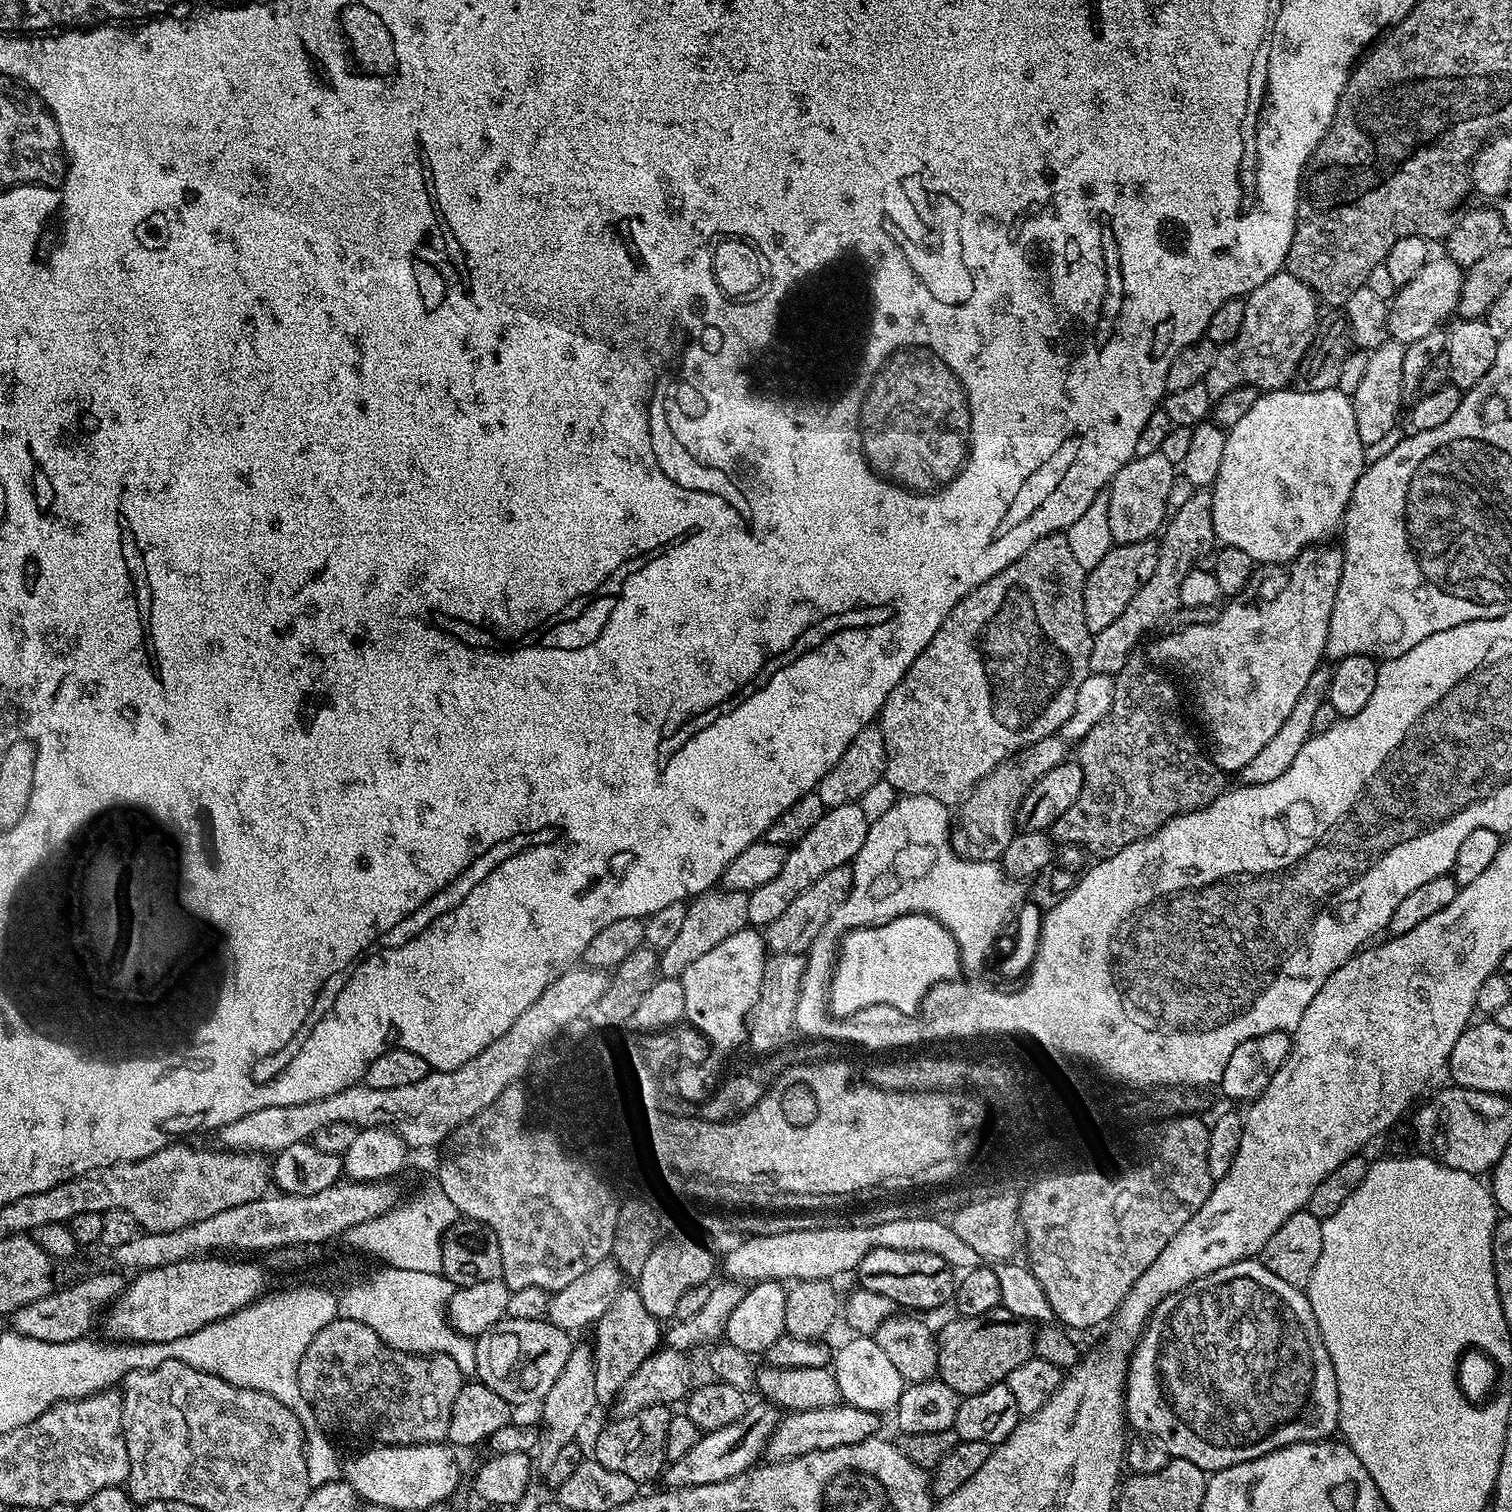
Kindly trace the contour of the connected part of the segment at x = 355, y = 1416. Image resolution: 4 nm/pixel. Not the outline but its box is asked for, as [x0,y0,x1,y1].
[298,1318,466,1446]

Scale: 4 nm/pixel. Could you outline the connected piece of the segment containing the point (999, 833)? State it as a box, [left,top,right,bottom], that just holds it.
[951,735,1069,861]

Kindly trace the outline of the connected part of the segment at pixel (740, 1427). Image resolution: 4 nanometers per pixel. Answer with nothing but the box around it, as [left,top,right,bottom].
[662,1402,781,1488]

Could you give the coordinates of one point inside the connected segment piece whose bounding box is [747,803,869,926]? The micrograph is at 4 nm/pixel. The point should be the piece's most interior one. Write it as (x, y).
(834, 841)

